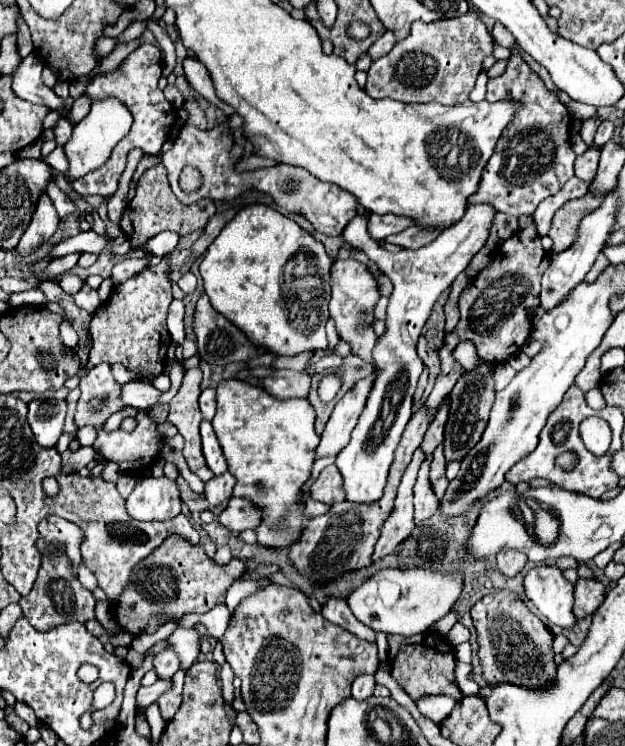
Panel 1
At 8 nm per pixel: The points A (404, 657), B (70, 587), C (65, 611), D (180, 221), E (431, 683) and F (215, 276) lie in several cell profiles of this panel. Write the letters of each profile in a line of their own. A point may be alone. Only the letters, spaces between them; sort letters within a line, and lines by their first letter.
A E
B C
D
F

